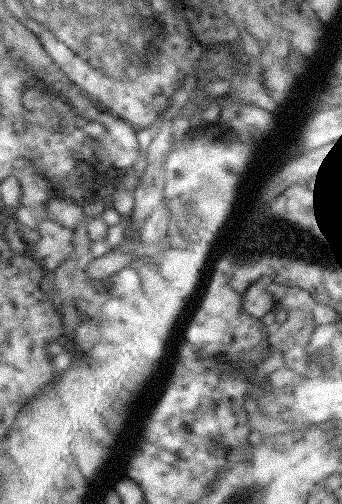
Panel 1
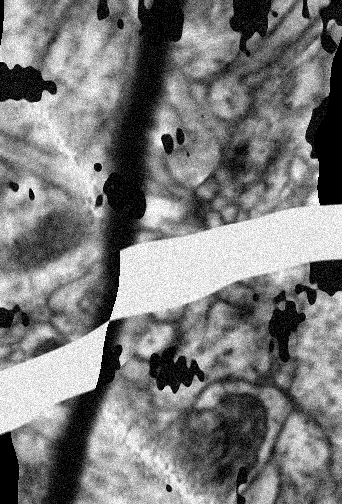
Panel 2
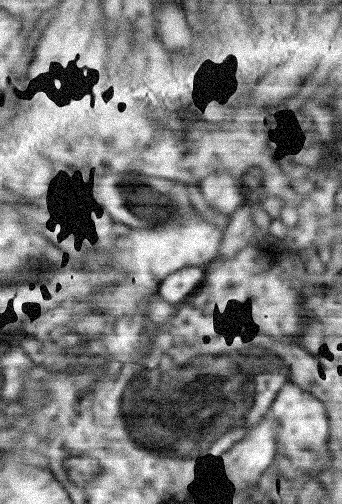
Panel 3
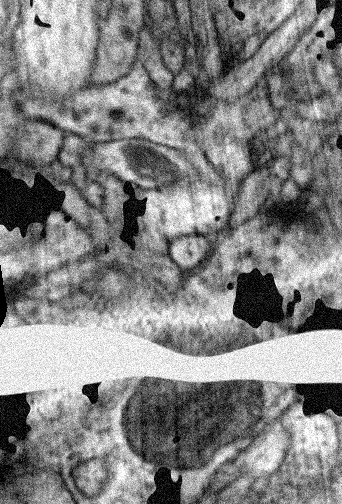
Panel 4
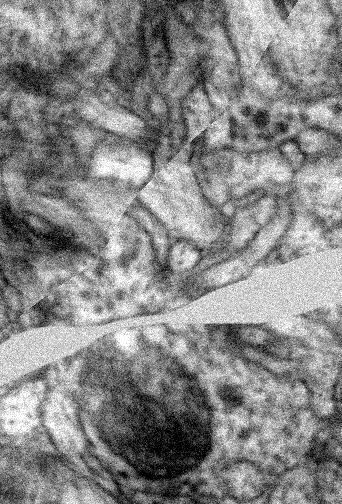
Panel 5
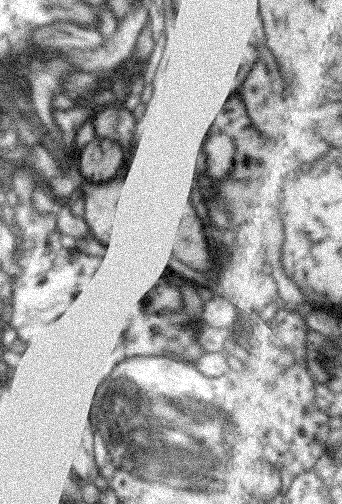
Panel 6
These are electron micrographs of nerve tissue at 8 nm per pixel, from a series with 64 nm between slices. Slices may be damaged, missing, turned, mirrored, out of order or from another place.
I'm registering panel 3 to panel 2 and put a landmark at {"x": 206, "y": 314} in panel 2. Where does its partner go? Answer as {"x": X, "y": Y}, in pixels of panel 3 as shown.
{"x": 234, "y": 257}

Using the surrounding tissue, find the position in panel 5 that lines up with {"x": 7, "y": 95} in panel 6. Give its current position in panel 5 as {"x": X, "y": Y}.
{"x": 24, "y": 99}

